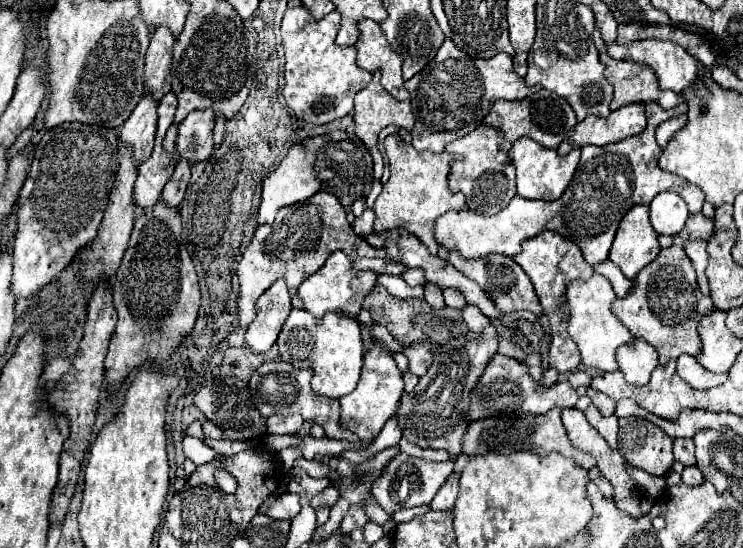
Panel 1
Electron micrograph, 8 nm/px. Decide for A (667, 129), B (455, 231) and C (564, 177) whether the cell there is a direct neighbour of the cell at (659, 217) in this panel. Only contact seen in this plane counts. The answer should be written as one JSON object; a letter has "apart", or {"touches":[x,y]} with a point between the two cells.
{"A":"apart","B":{"touches":[677,194]},"C":"apart"}

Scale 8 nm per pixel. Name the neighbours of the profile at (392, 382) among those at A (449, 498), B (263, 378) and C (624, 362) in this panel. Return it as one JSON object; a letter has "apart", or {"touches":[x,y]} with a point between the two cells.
{"A":"apart","B":{"touches":[339,415]},"C":"apart"}

